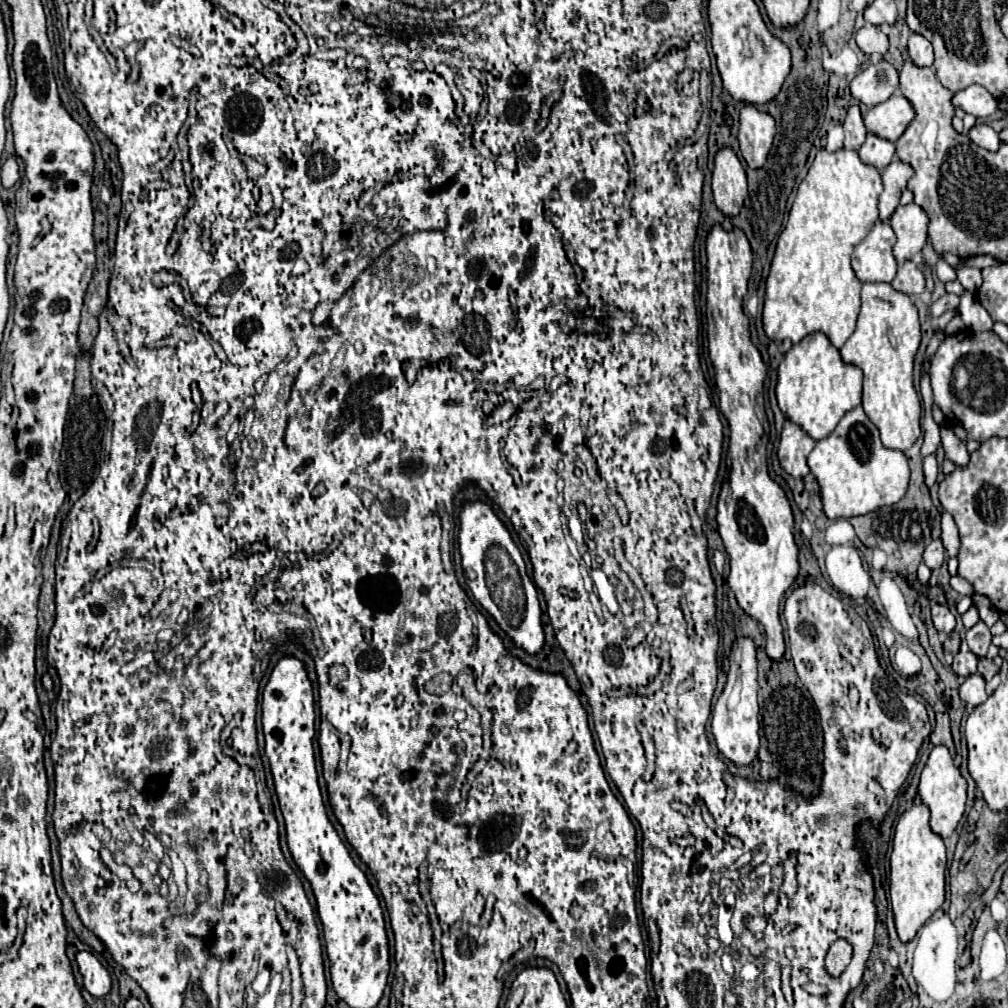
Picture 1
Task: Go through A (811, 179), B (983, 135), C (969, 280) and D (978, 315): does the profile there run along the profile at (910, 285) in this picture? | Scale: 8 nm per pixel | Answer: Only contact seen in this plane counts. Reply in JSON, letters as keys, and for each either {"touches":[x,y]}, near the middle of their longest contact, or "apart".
{"A":"apart","B":"apart","C":"apart","D":"apart"}

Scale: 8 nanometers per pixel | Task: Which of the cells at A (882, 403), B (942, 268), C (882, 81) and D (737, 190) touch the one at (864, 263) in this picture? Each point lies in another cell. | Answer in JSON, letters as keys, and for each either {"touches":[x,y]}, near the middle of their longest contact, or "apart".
{"A":{"touches":[877,282]},"B":"apart","C":"apart","D":"apart"}

